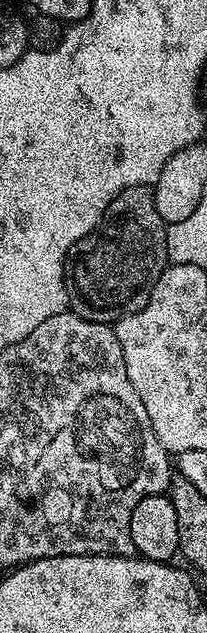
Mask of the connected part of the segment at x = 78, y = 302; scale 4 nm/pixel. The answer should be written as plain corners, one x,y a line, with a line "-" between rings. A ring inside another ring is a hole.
142,184
118,192
109,202
103,221
82,241
74,256
67,286
70,311
89,322
114,325
116,320
144,308
151,297
151,287
169,264
167,225
157,214
154,191

